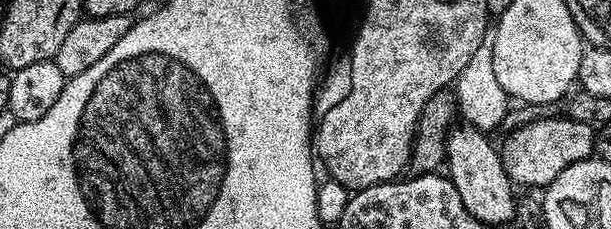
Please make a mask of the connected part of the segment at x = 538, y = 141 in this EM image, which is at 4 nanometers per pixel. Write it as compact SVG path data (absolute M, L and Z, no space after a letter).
M568 115L540 118L515 127L508 133L505 148L500 149L501 161L514 185L525 187L525 190L544 190L567 166L575 166L575 162L590 159L595 152L595 129L587 126L587 122L575 122Z

